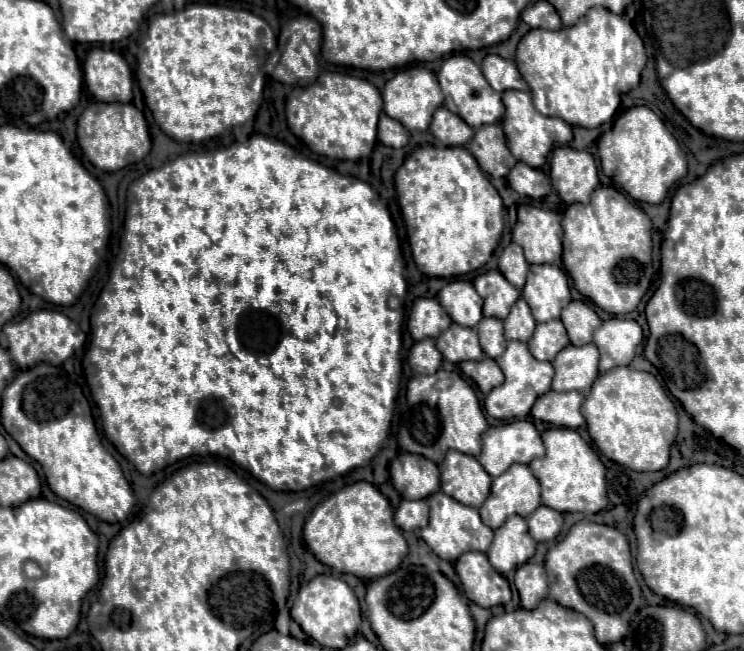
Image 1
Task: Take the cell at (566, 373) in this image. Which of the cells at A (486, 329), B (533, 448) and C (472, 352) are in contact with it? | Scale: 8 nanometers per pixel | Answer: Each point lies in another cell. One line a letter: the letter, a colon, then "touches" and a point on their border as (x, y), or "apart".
A: apart
B: apart
C: apart

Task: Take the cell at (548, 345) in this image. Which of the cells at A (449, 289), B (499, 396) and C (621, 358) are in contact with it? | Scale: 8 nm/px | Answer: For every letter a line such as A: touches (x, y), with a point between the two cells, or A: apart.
A: apart
B: touches (541, 359)
C: apart

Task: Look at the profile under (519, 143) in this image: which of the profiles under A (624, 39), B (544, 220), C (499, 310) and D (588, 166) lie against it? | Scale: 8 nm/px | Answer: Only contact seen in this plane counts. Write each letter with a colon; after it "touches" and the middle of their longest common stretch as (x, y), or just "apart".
A: touches (547, 115)
B: apart
C: apart
D: touches (553, 150)

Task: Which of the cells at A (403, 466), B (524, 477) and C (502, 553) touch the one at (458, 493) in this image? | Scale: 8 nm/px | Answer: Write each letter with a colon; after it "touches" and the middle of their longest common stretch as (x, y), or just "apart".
A: touches (439, 477)
B: touches (488, 494)
C: apart

